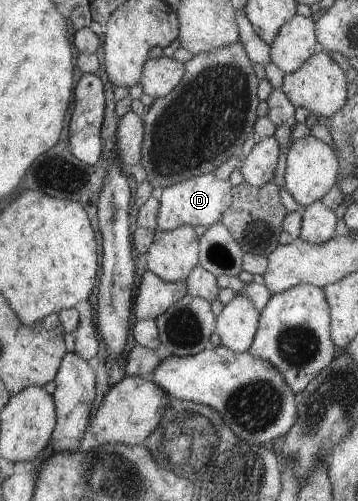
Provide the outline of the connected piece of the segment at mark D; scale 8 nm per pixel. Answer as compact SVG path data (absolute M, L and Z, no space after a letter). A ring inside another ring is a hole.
M213 172L163 188L157 210L156 229L168 232L184 225L195 227L202 224L208 228L218 224L224 212L233 204L232 194L230 181L216 178Z

